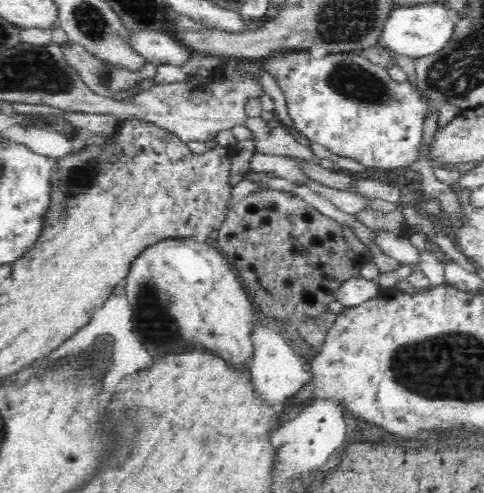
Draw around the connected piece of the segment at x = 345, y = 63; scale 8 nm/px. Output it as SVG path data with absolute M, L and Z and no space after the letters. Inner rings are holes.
M302 50L285 51L266 58L263 69L282 90L294 132L300 136L371 168L412 168L420 158L422 124L432 105L413 84L394 82L385 68L359 52L306 58Z

